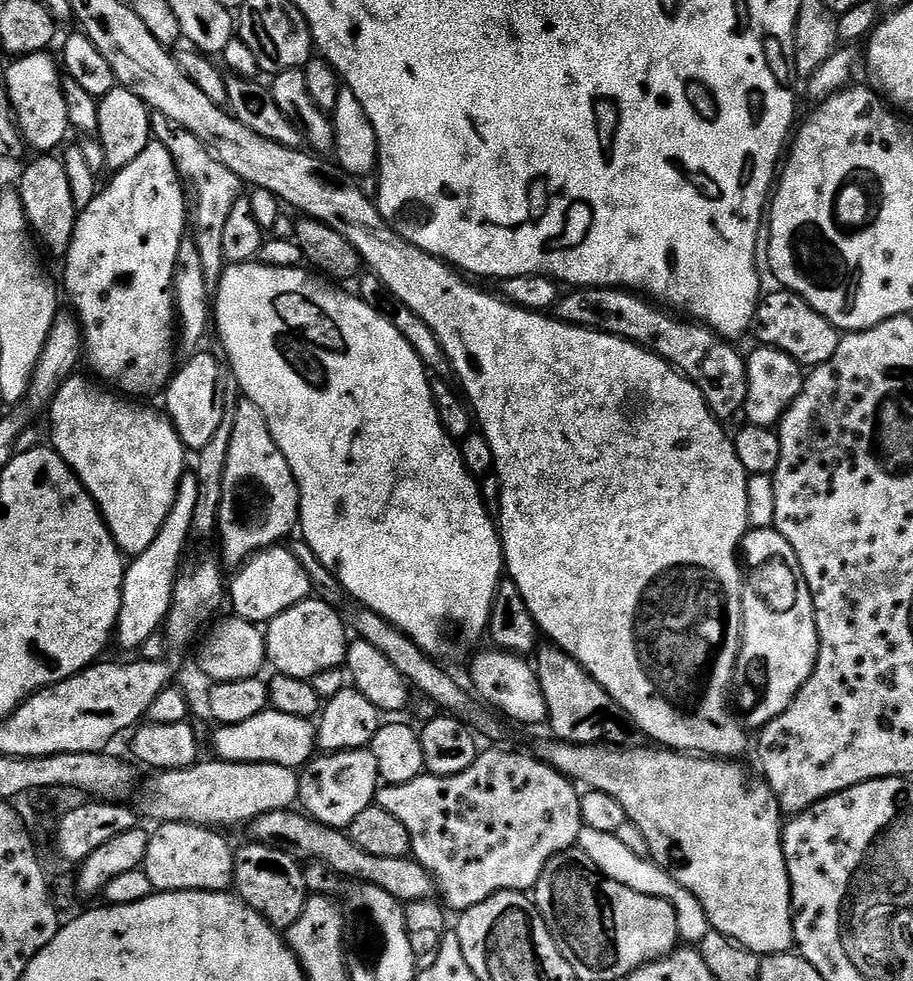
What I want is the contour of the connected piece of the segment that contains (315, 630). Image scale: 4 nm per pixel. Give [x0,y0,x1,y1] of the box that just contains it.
[264,598,350,682]

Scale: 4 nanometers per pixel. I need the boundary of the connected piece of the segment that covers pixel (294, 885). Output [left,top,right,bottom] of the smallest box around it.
[234,842,310,930]

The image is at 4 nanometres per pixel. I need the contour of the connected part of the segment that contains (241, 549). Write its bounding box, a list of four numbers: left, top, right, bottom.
[216,399,300,565]

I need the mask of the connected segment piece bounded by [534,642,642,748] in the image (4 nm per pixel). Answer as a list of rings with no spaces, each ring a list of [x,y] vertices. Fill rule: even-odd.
[[[544,642],[534,653],[534,667],[544,695],[546,724],[552,727],[555,739],[590,748],[635,748],[641,743],[642,733],[636,723],[573,656],[567,656],[551,642]]]

